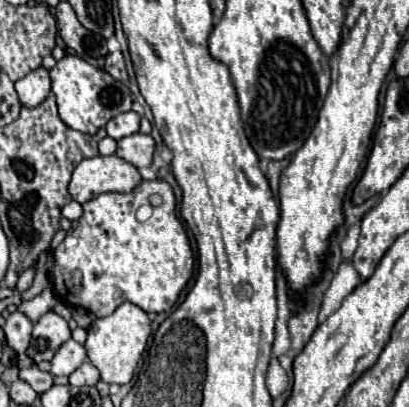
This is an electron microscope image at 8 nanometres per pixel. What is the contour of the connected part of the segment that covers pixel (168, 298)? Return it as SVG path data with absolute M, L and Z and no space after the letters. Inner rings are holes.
M165 180L143 182L129 194L107 192L83 204L83 216L79 226L65 236L65 240L55 248L55 268L53 268L53 290L57 298L69 306L79 306L93 312L97 318L109 316L121 302L133 302L147 314L169 312L189 278L193 276L193 252L183 224L175 212L175 194ZM159 196L161 202L153 206L149 220L139 222L135 212L141 204L151 204L151 198Z

